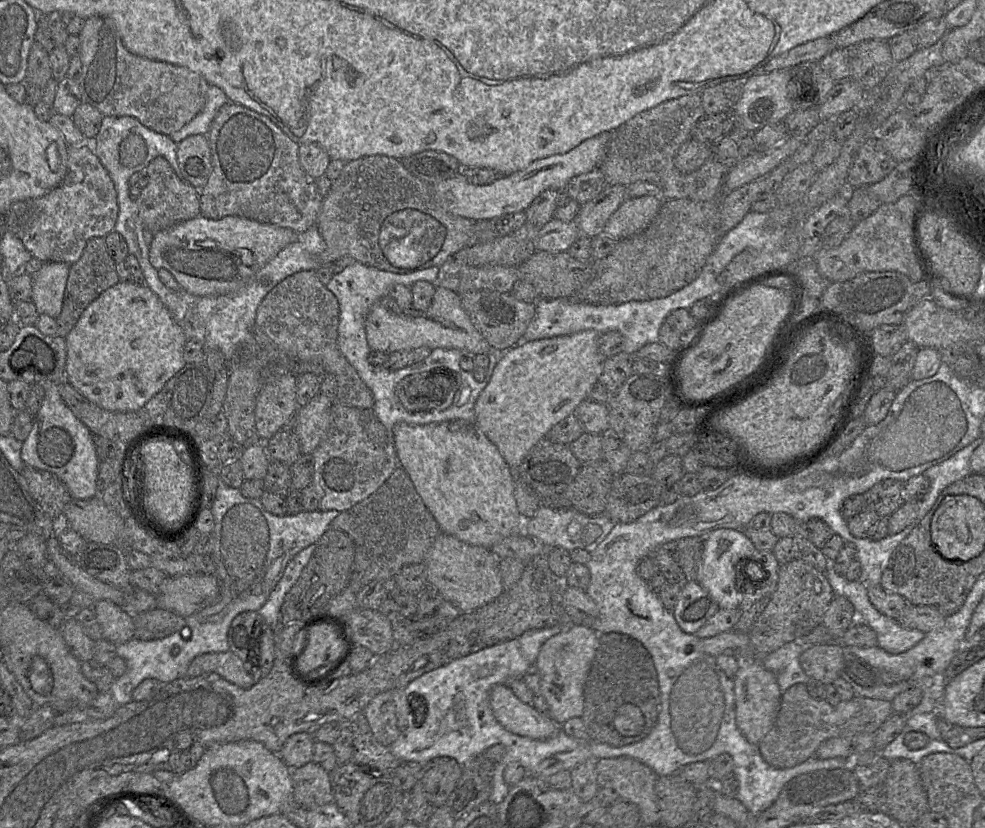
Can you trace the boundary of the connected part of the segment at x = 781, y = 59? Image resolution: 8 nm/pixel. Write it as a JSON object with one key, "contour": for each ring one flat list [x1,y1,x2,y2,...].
{"contour":[[822,37,798,45,791,50,770,59,762,67,762,72,772,72,778,69,794,69,805,62,820,61,835,49,831,37]]}

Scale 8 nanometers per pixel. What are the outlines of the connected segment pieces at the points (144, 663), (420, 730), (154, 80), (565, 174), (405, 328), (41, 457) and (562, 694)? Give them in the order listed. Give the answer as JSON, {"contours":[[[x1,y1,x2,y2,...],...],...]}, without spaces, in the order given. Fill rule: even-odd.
{"contours":[[[221,480,210,510,214,518,214,550,211,556,215,564,215,576,220,587,218,601,188,617,184,617,186,626,179,632,156,640,140,640,134,637,125,643,116,645,117,655,123,658,127,664,125,673,116,678,110,690,119,705,133,701,134,689,145,679,156,679,162,684,172,682,185,677,188,666,196,656,204,653,228,651,227,634,232,620,243,612,258,612,281,579,288,563,299,552,312,544,316,544,328,530,330,523,340,514,337,510,302,510,297,514,276,516,264,508,260,499,247,498,240,489,229,487]],[[512,639,456,659,414,679,404,688,410,706,415,708,410,698,420,695,424,699,420,701,427,705,428,715,417,728,410,724,401,731,389,746,392,754,399,762,426,764,435,758,449,757,463,766,487,748,496,744,503,745,506,752,499,763,494,763,493,788,489,797,491,803,498,805,509,790,503,773,510,762,520,762,528,775,543,760,557,753,572,751,581,742,566,735,561,729,547,739,520,736,506,730,495,718,490,705,492,688,497,684,507,684,511,680,523,678,530,665,521,653,518,639]],[[91,16,85,20,78,36,81,43,79,86,82,102,92,105,103,116,133,116,143,126,171,135,203,109,209,83,202,75,184,66,131,53,124,46,112,19]],[[602,132,586,139,577,147,564,154,549,156,531,163,527,168,499,177,487,185,474,185,464,176,463,171,436,183,430,183,435,201,453,215,473,221,496,220,517,212,524,212,530,204,548,189,563,190,574,177,598,168,606,152,611,132]],[[440,286,436,287,432,302,425,311,402,309,389,295,382,297,369,310,365,319,365,331,369,348,384,353,419,347,431,350,457,349,473,355,492,350,462,308,459,294]],[[42,382,42,383,36,383,36,384,43,385,45,395,44,395,44,399,43,399,41,408,38,411,37,415,34,417,33,427,31,429,31,432,22,444,22,449,21,449,22,461,24,462,26,467,32,467,32,468,39,469,39,470,46,470,46,471,54,474,64,484,64,486,68,490,69,494,71,495,72,499,86,500,86,499,91,499,91,498,96,497,98,495,96,482,97,482,97,476,98,476,99,459,98,459,96,447,94,444,94,435,74,415,74,413,70,410,70,408,65,404,65,402,61,398,60,393,59,393,59,382]],[[572,625,549,638,541,647,534,665,540,673,540,694,549,705,549,716,562,725,573,717,582,717,584,686,589,666,598,646,598,633,583,625]]]}

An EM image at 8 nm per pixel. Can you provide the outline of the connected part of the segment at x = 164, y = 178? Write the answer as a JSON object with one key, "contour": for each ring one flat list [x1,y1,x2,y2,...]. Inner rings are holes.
{"contour":[[157,156,151,160,146,173,149,179,148,184,135,199,144,228,155,235,159,231,200,215,200,190,185,179,180,179,164,157]]}

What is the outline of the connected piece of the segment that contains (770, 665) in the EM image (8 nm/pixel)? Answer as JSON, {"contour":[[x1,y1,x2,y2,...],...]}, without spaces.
{"contour":[[791,641,762,660,764,667,775,675,782,693,795,684,806,685,810,680,803,672,799,662,803,651,802,642]]}

